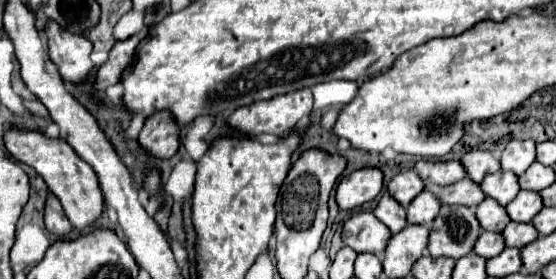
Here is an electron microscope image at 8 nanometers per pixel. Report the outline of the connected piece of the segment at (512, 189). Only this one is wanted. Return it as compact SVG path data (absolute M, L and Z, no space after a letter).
M512 172L490 174L488 178L484 178L484 182L480 186L486 192L486 196L498 200L502 206L506 206L510 200L514 200L516 194L520 192L518 176L512 174Z

